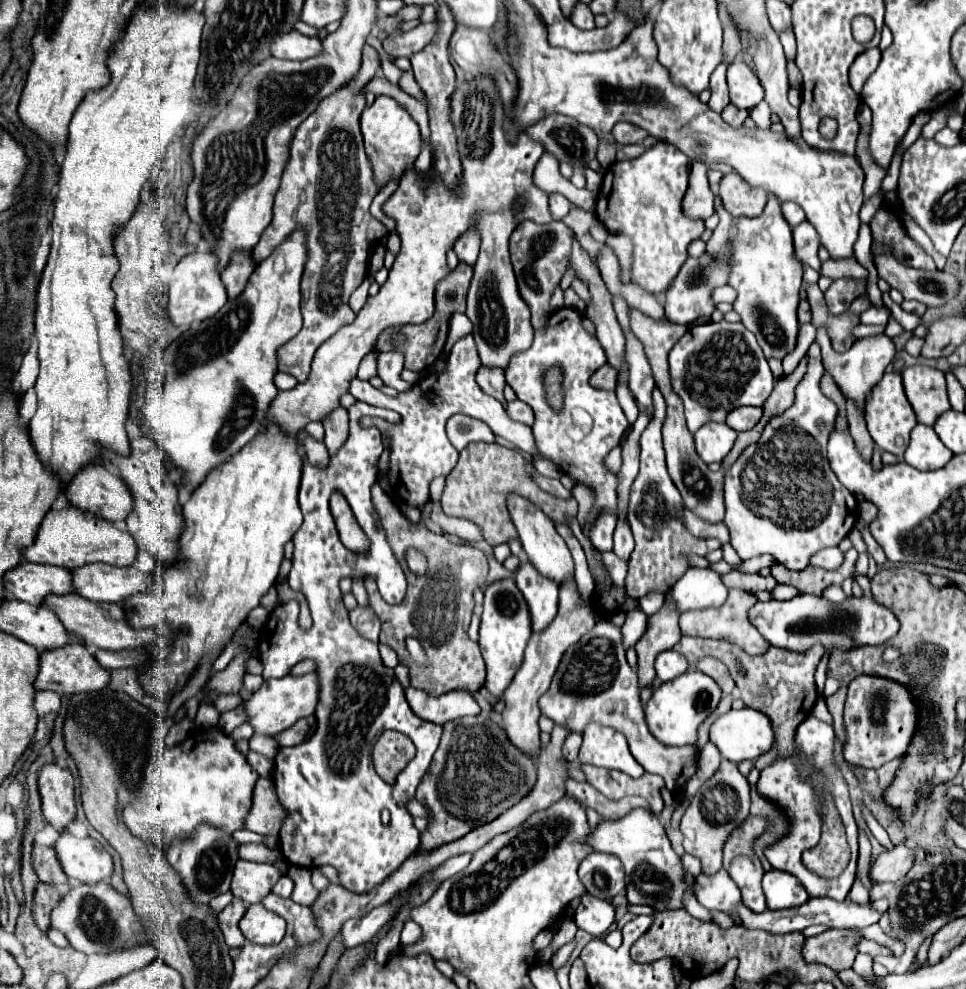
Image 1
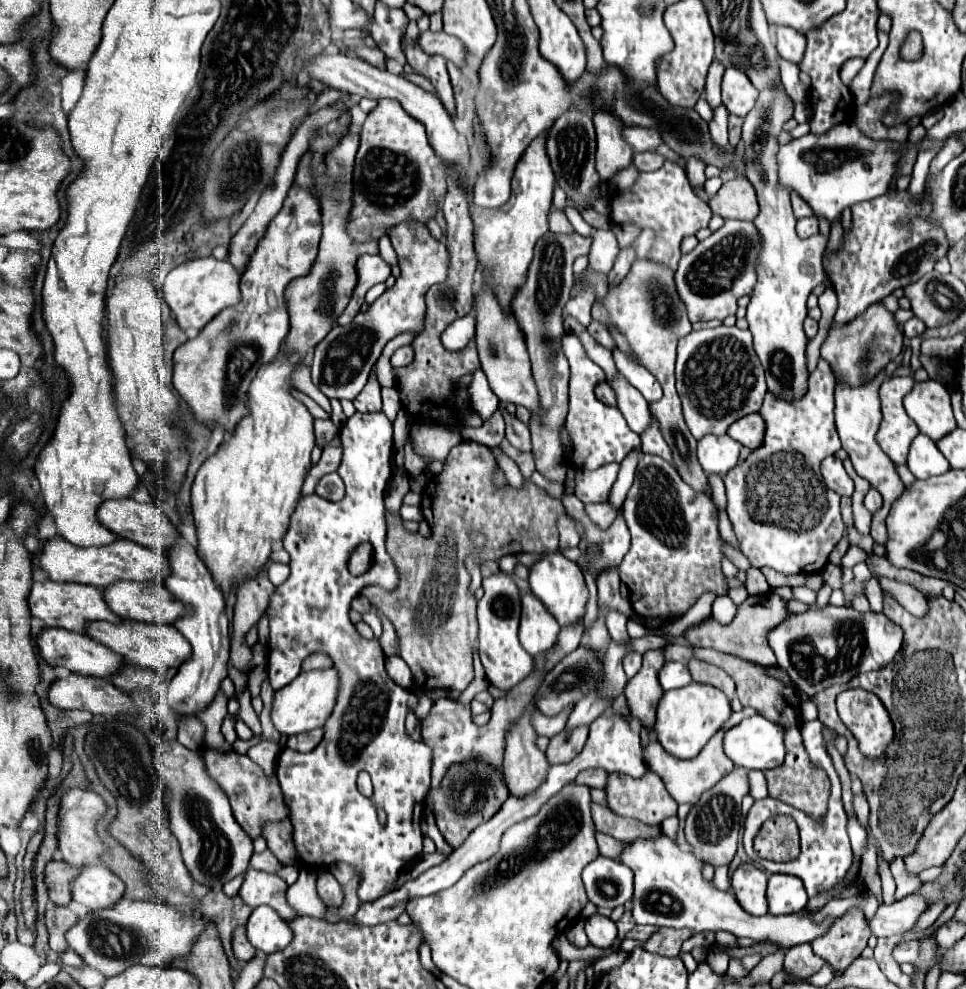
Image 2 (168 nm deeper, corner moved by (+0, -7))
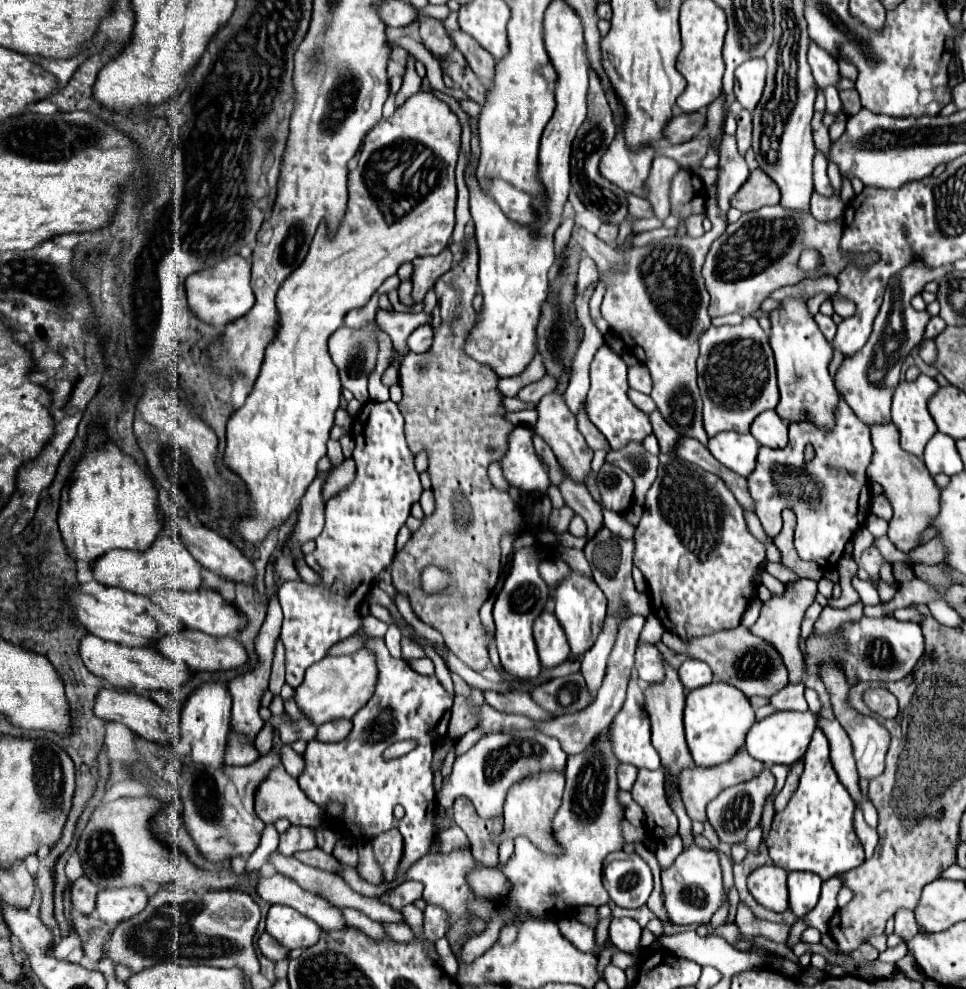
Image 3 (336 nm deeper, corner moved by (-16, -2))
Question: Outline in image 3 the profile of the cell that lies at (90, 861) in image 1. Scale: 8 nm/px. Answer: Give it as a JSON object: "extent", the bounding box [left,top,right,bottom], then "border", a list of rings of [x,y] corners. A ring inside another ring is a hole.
{"extent":[96,886,148,928],"border":[[[124,886],[124,888],[104,888],[96,896],[96,914],[110,928],[114,928],[120,920],[134,916],[146,908],[148,894],[140,886]]]}

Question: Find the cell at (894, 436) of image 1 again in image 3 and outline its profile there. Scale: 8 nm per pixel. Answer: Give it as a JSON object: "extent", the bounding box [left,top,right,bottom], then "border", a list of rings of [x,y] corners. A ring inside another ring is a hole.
{"extent":[892,374,938,458],"border":[[[920,374],[914,382],[908,382],[908,380],[900,380],[896,392],[894,392],[894,398],[892,398],[892,422],[896,422],[898,430],[900,430],[900,446],[922,458],[922,452],[924,452],[924,446],[926,442],[932,438],[932,434],[936,434],[936,424],[926,408],[926,402],[928,398],[938,390],[938,384],[934,378],[926,376],[926,374]]]}

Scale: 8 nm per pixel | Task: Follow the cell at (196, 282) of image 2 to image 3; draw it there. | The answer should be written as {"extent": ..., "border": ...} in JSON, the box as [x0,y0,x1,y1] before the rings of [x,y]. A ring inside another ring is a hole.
{"extent":[186,254,254,328],"border":[[[234,254],[210,268],[202,268],[190,274],[186,278],[186,296],[194,316],[206,324],[222,328],[226,322],[234,320],[240,314],[246,314],[254,306],[254,292],[250,286],[250,260]]]}

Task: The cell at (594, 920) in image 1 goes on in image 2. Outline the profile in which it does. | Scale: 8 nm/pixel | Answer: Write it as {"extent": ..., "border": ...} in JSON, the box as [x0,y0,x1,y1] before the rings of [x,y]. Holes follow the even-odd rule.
{"extent":[586,913,618,949],"border":[[[596,913],[594,917],[590,917],[586,921],[586,935],[592,945],[608,949],[608,947],[612,947],[618,931],[616,931],[616,925],[608,917]]]}

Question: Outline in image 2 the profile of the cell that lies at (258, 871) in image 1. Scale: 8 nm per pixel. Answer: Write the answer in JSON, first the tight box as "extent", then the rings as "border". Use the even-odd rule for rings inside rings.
{"extent":[240,869,298,919],"border":[[[248,869],[246,881],[240,887],[240,897],[246,905],[270,905],[282,919],[298,917],[298,913],[286,901],[286,881],[274,873],[264,873],[256,869]]]}

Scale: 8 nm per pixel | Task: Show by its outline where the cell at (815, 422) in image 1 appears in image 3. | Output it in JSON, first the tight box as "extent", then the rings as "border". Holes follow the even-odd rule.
{"extent":[748,400,872,568],"border":[[[840,400],[836,414],[834,414],[834,428],[832,430],[822,430],[810,420],[802,422],[788,422],[790,428],[790,440],[786,448],[768,448],[761,446],[756,460],[754,472],[748,476],[748,490],[754,500],[754,512],[762,522],[764,532],[774,540],[782,528],[782,510],[790,508],[796,514],[796,534],[794,534],[794,546],[796,552],[802,560],[812,560],[820,564],[822,568],[836,568],[838,560],[844,552],[846,542],[854,536],[854,532],[862,526],[868,514],[868,504],[870,504],[870,494],[864,494],[864,508],[860,506],[860,494],[862,488],[868,486],[866,480],[866,466],[870,464],[872,456],[872,442],[870,442],[870,432],[868,426],[852,412],[852,408]],[[806,446],[814,446],[814,458],[806,460]]]}

